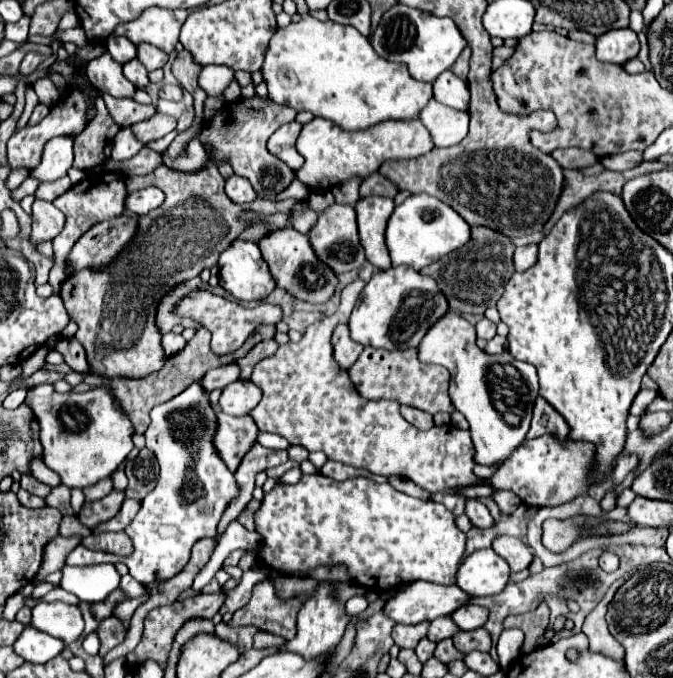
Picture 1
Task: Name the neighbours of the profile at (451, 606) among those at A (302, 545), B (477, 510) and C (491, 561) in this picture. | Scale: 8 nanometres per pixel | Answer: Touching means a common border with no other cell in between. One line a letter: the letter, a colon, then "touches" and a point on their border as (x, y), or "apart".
A: touches (421, 580)
B: apart
C: touches (463, 590)

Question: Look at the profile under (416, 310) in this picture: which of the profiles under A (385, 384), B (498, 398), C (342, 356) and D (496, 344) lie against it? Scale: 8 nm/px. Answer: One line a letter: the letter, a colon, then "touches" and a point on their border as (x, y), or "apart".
A: touches (390, 350)
B: touches (431, 328)
C: touches (352, 337)
D: apart

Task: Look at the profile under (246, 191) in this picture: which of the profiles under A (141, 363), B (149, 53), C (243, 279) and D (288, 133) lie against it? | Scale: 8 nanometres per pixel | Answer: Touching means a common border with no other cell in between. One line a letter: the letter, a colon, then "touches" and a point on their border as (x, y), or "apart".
A: touches (233, 200)
B: apart
C: apart
D: apart

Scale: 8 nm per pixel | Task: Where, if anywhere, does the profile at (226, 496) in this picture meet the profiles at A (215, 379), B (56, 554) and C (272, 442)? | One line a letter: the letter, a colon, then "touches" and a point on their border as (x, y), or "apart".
A: touches (202, 388)
B: touches (70, 552)
C: apart

